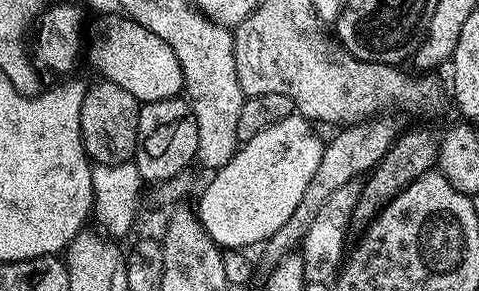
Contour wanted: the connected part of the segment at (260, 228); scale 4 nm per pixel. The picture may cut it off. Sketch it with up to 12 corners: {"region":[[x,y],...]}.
{"region":[[302,114],[242,143],[199,198],[220,248],[293,216],[324,139]]}

